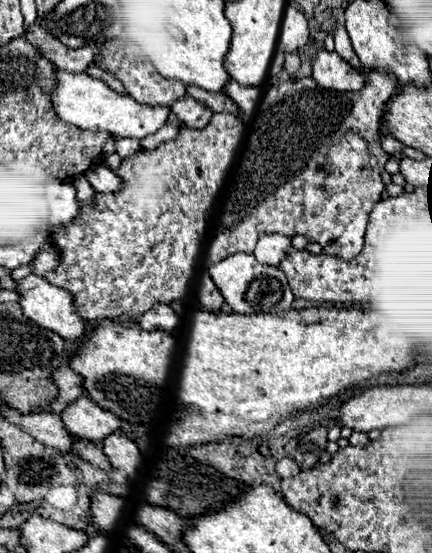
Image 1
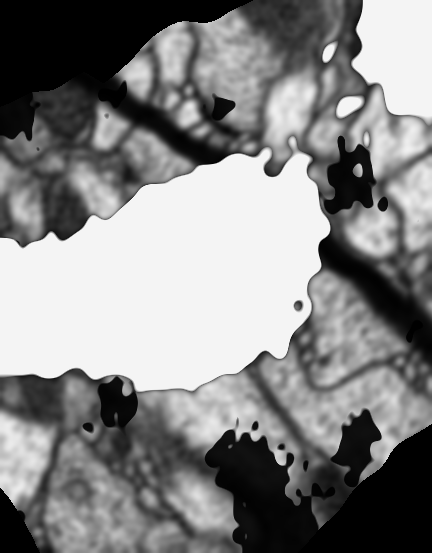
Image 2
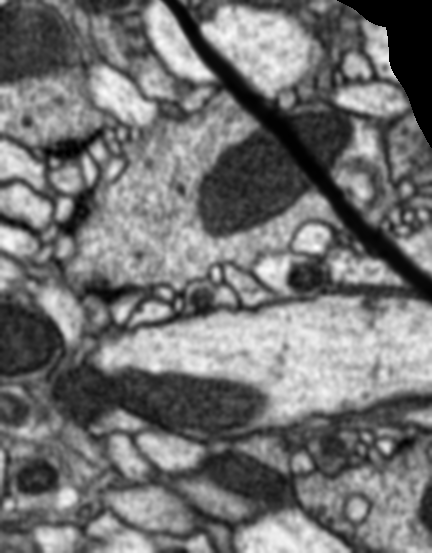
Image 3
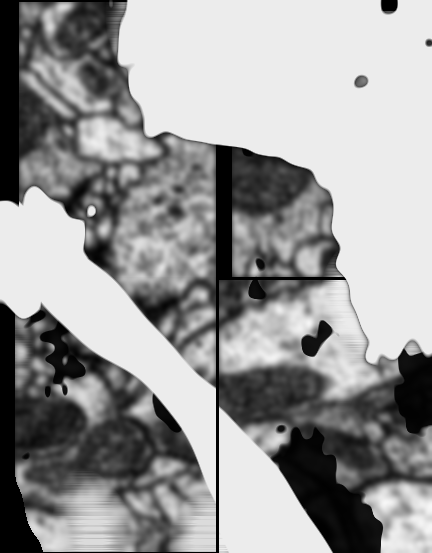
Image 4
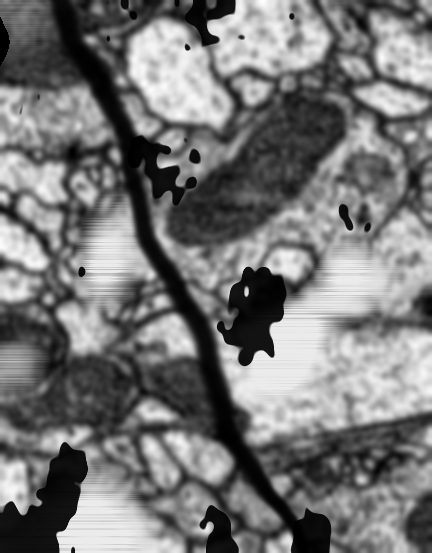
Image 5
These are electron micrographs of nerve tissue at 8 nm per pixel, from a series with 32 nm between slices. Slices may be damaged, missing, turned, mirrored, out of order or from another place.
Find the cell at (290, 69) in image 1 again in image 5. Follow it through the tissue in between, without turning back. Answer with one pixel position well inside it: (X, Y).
(288, 84)

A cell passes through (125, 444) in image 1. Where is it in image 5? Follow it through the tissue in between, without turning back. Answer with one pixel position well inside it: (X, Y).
(167, 474)

